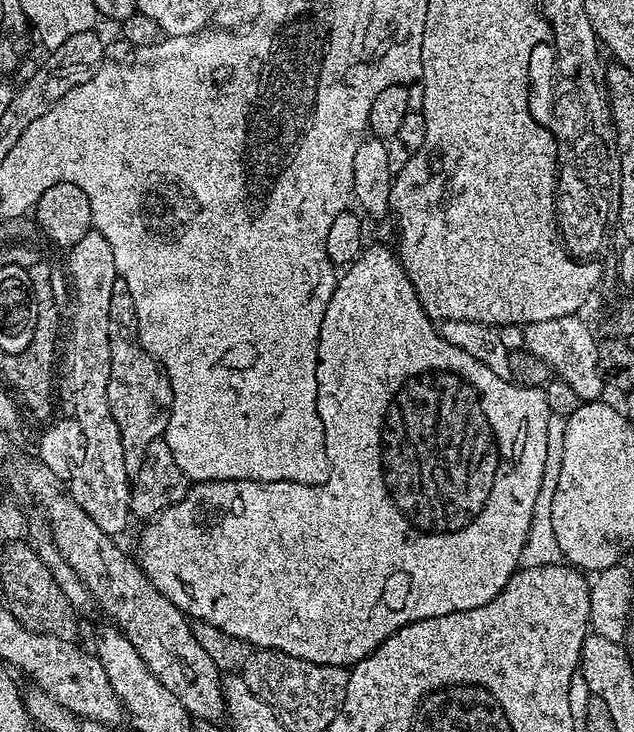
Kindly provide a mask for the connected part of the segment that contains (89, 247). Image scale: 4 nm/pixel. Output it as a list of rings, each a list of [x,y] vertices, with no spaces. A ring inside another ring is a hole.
[[[95,230],[88,232],[72,248],[67,249],[68,276],[72,279],[72,292],[76,295],[76,305],[72,308],[72,329],[68,332],[68,353],[64,356],[64,364],[68,367],[68,388],[72,391],[71,415],[82,426],[82,434],[86,442],[86,454],[82,458],[82,466],[72,475],[70,495],[80,504],[80,509],[93,520],[103,532],[109,536],[119,537],[119,532],[130,521],[130,474],[126,470],[126,458],[122,454],[122,442],[118,434],[118,426],[110,414],[108,401],[108,383],[110,370],[114,367],[112,360],[112,295],[118,288],[118,277],[114,266],[114,254],[110,254],[110,244],[102,234]]]

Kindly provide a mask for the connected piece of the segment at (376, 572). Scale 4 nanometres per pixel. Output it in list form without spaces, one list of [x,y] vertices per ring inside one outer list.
[[[370,244],[361,251],[360,256],[354,263],[347,265],[339,273],[336,289],[326,306],[326,314],[322,318],[322,326],[318,334],[318,346],[316,347],[316,409],[322,418],[322,426],[324,427],[324,452],[330,457],[327,480],[323,484],[315,486],[311,484],[291,484],[281,480],[273,484],[250,482],[249,480],[205,480],[193,483],[189,487],[186,498],[182,498],[182,502],[162,510],[157,516],[151,517],[145,523],[148,525],[144,528],[144,537],[140,540],[140,556],[138,555],[140,569],[146,574],[146,578],[150,578],[150,582],[154,582],[154,586],[159,592],[166,594],[166,598],[170,598],[170,602],[174,602],[174,606],[178,606],[178,610],[193,621],[205,620],[210,626],[214,626],[226,634],[234,634],[234,638],[242,638],[246,643],[260,650],[285,652],[294,658],[302,658],[306,662],[338,666],[339,668],[348,668],[353,664],[357,664],[358,661],[369,656],[378,645],[386,642],[386,638],[390,638],[398,630],[402,630],[414,622],[426,618],[442,618],[446,614],[465,612],[466,610],[474,610],[478,606],[486,606],[486,602],[493,600],[508,585],[512,575],[521,567],[520,555],[522,554],[522,548],[527,543],[531,519],[534,518],[534,504],[537,501],[538,490],[542,483],[543,464],[548,462],[550,455],[550,445],[548,446],[550,413],[546,406],[543,388],[519,388],[511,380],[494,374],[494,370],[490,370],[482,361],[474,358],[466,349],[461,348],[459,344],[449,339],[447,335],[441,334],[437,325],[422,310],[422,306],[418,302],[418,294],[414,290],[410,278],[405,274],[404,267],[400,265],[397,253],[393,249],[391,252],[390,249],[383,248],[380,244]]]

